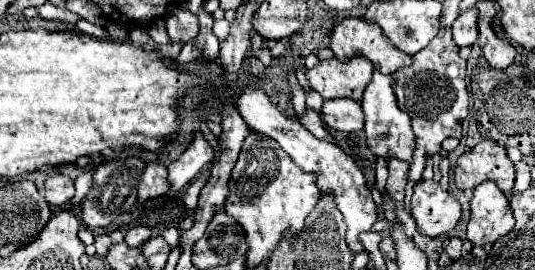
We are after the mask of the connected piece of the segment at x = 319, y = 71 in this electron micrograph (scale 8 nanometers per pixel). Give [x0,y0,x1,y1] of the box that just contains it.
[307,56,373,100]

